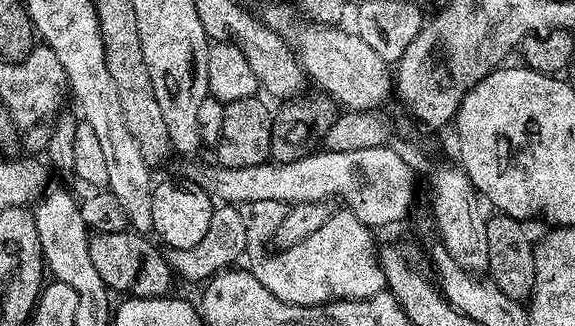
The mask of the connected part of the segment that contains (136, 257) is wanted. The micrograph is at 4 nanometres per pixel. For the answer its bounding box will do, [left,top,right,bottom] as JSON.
[88,229,174,298]

